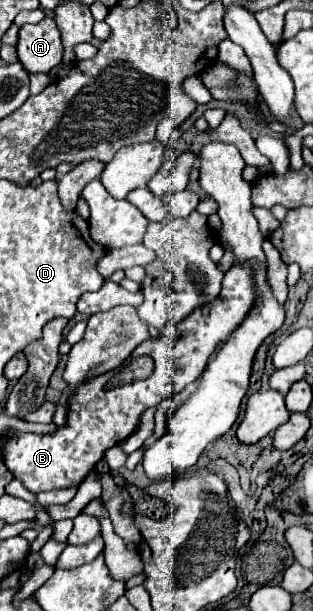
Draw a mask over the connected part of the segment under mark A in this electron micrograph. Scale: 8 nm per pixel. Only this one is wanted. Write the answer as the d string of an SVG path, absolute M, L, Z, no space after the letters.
M45 17L37 25L19 29L17 55L27 73L49 73L63 61L63 41L55 19Z

